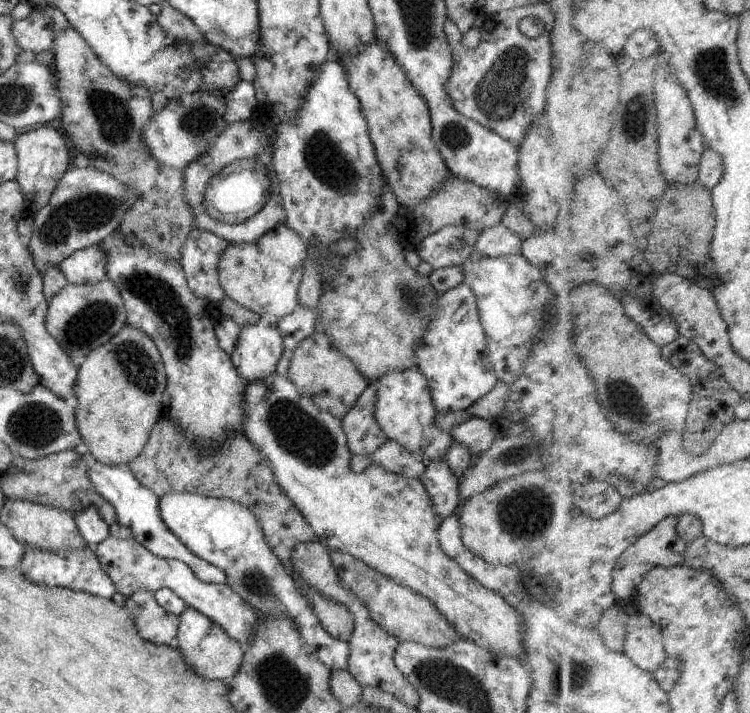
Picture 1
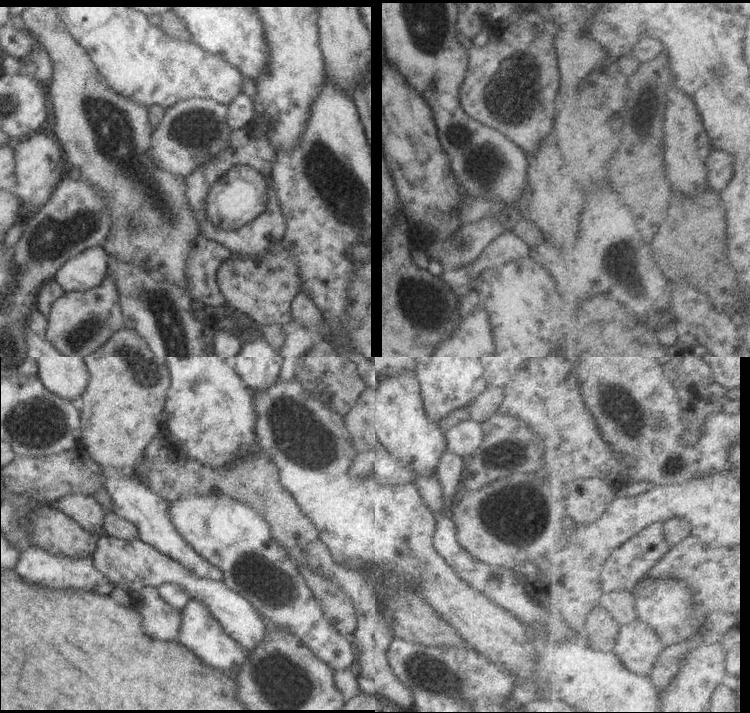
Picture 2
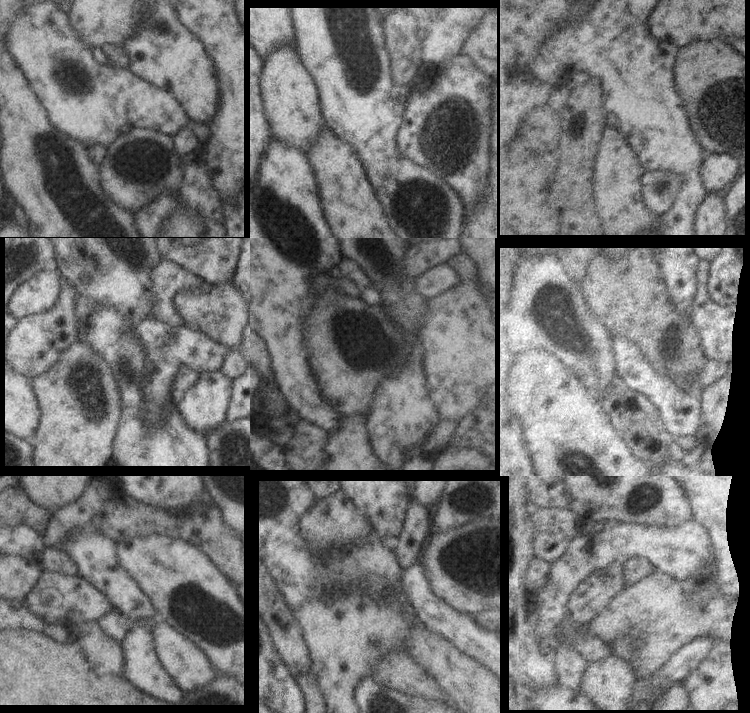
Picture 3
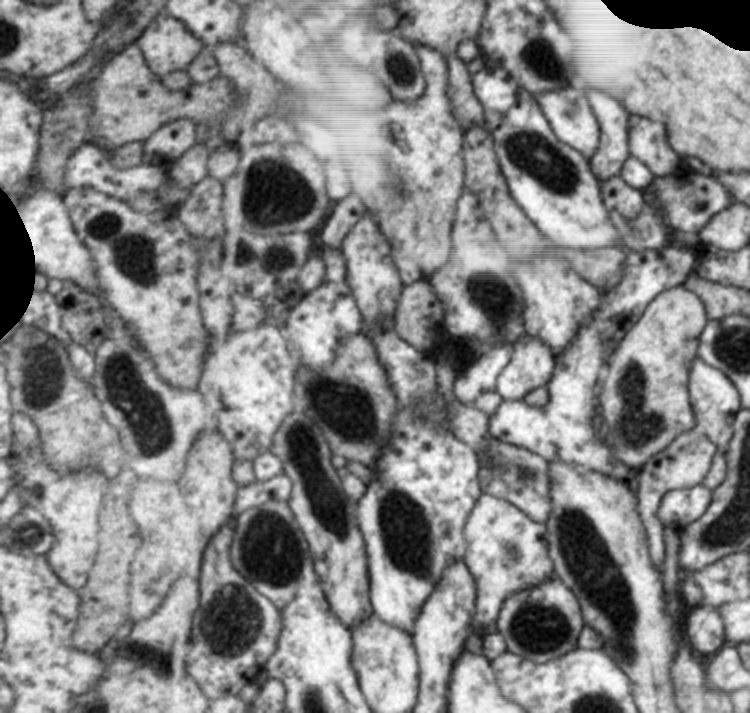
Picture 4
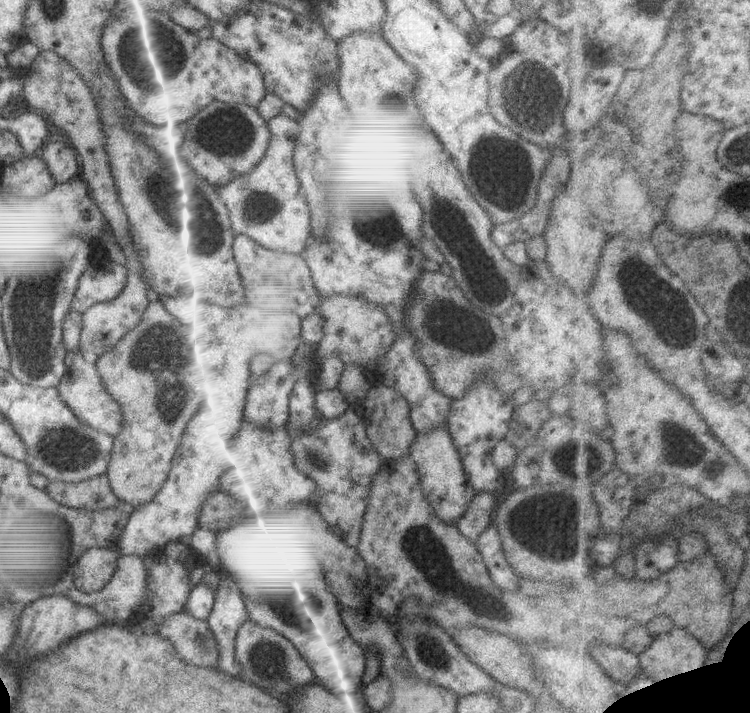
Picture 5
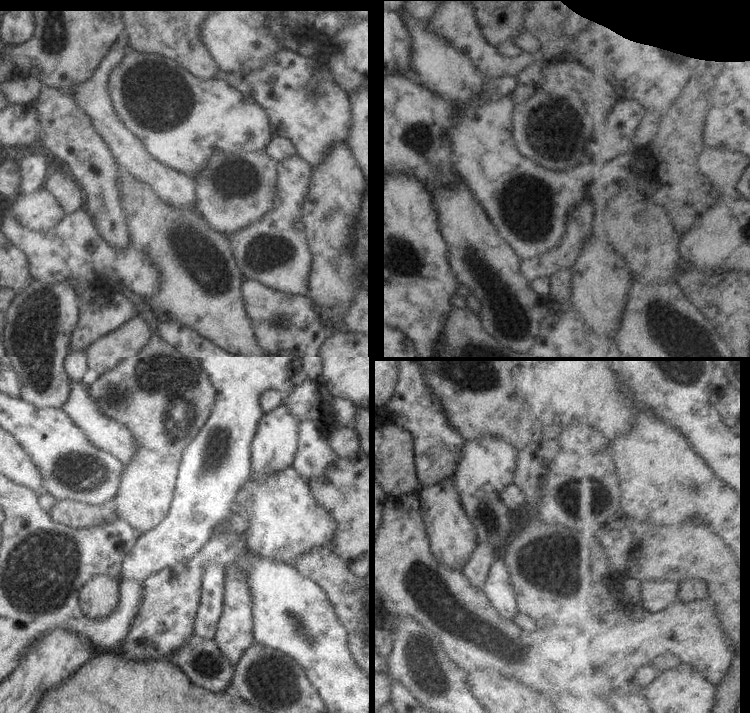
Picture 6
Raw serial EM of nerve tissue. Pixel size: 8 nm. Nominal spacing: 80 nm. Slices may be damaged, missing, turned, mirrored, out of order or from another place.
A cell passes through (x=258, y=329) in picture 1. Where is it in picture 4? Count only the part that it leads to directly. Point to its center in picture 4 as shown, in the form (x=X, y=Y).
(x=531, y=365)

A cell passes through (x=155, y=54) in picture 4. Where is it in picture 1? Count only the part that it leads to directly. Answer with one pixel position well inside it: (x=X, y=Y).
(x=645, y=645)

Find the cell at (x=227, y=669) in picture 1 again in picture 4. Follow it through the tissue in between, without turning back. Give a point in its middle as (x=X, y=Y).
(x=613, y=149)

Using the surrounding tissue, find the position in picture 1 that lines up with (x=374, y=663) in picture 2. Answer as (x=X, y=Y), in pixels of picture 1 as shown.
(x=373, y=667)

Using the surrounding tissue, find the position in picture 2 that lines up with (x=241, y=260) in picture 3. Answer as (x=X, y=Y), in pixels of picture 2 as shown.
(x=288, y=238)

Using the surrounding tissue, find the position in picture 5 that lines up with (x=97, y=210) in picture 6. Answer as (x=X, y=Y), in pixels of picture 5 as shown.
(x=94, y=176)

